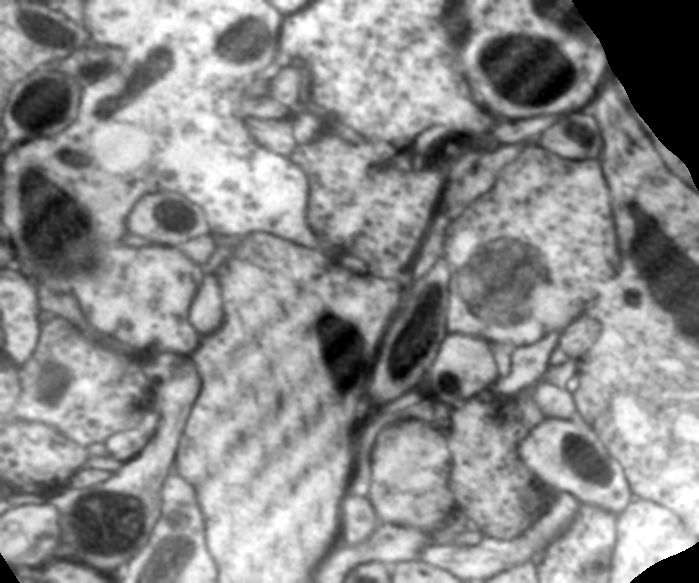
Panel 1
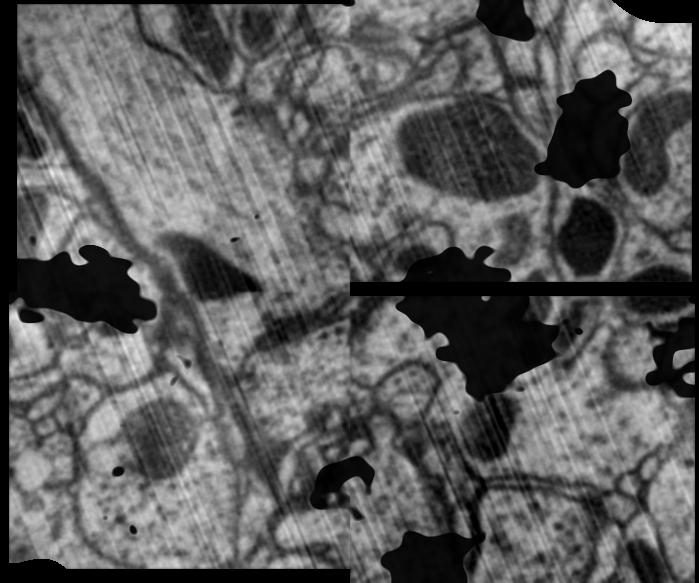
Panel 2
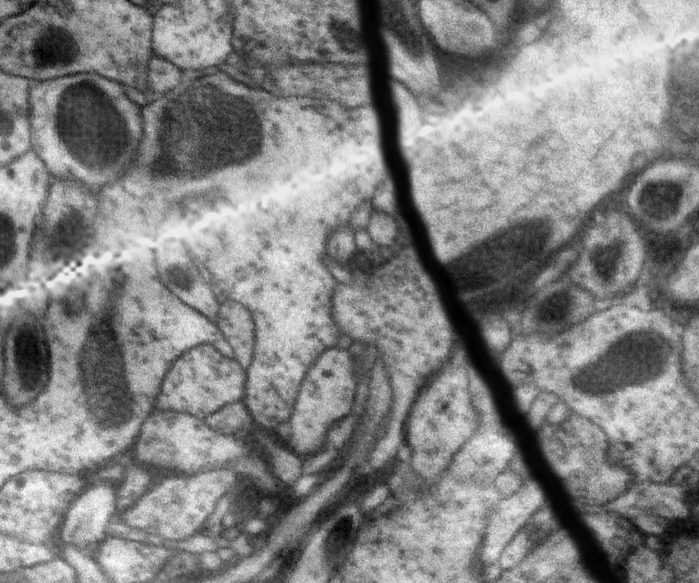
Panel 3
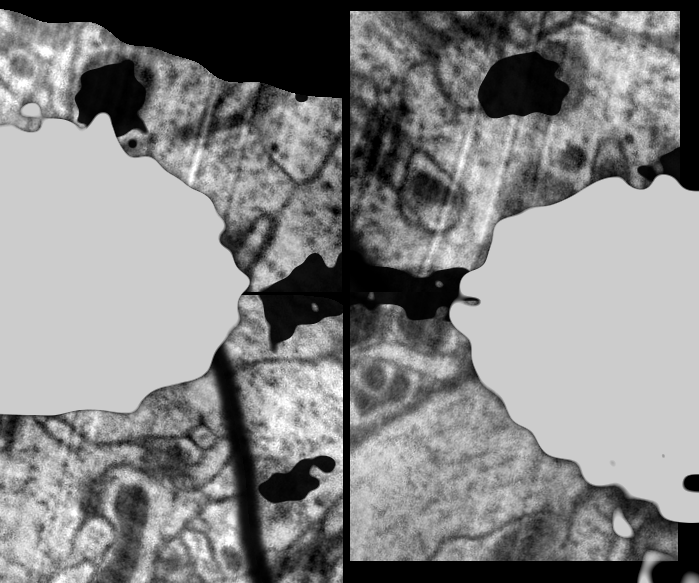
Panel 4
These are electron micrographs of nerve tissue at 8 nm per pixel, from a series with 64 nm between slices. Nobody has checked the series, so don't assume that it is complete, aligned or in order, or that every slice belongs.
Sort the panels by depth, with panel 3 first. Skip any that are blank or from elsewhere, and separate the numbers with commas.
3, 4, 2, 1

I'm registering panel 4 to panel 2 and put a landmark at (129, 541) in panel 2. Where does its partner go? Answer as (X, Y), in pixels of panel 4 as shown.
(279, 385)

